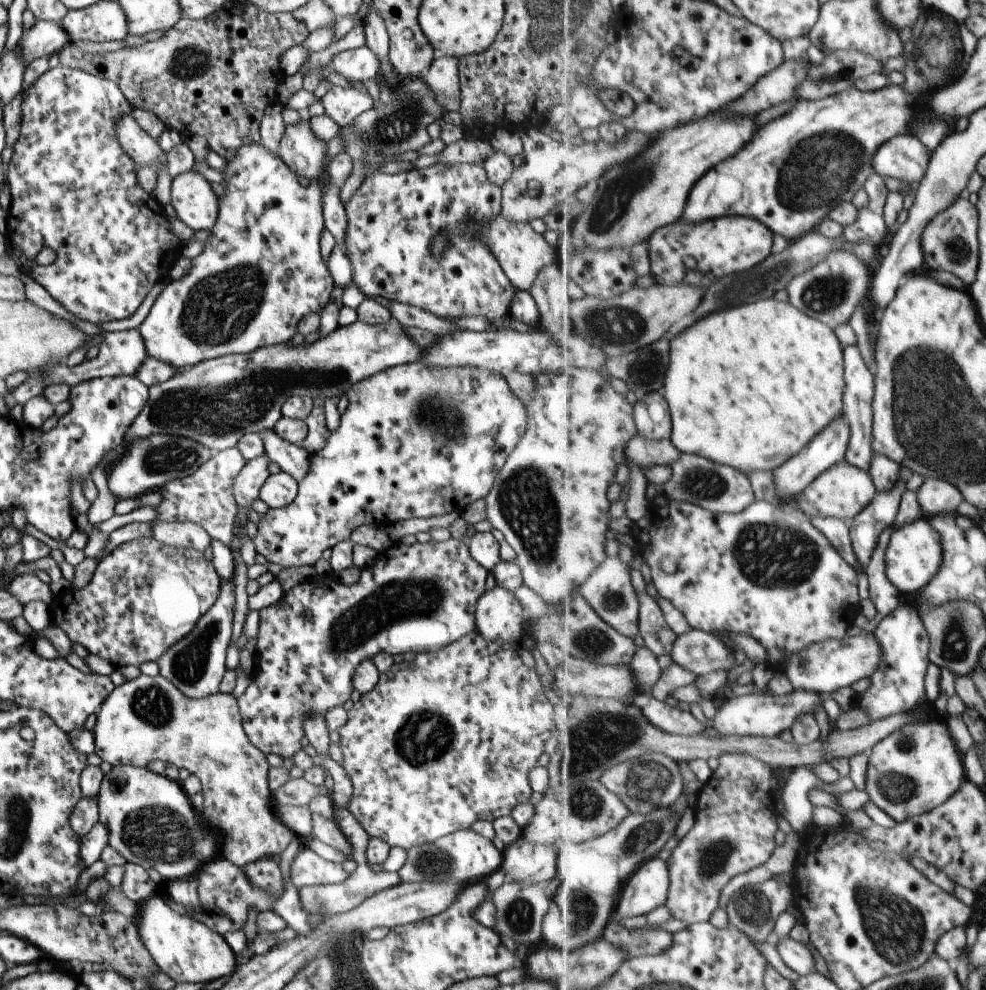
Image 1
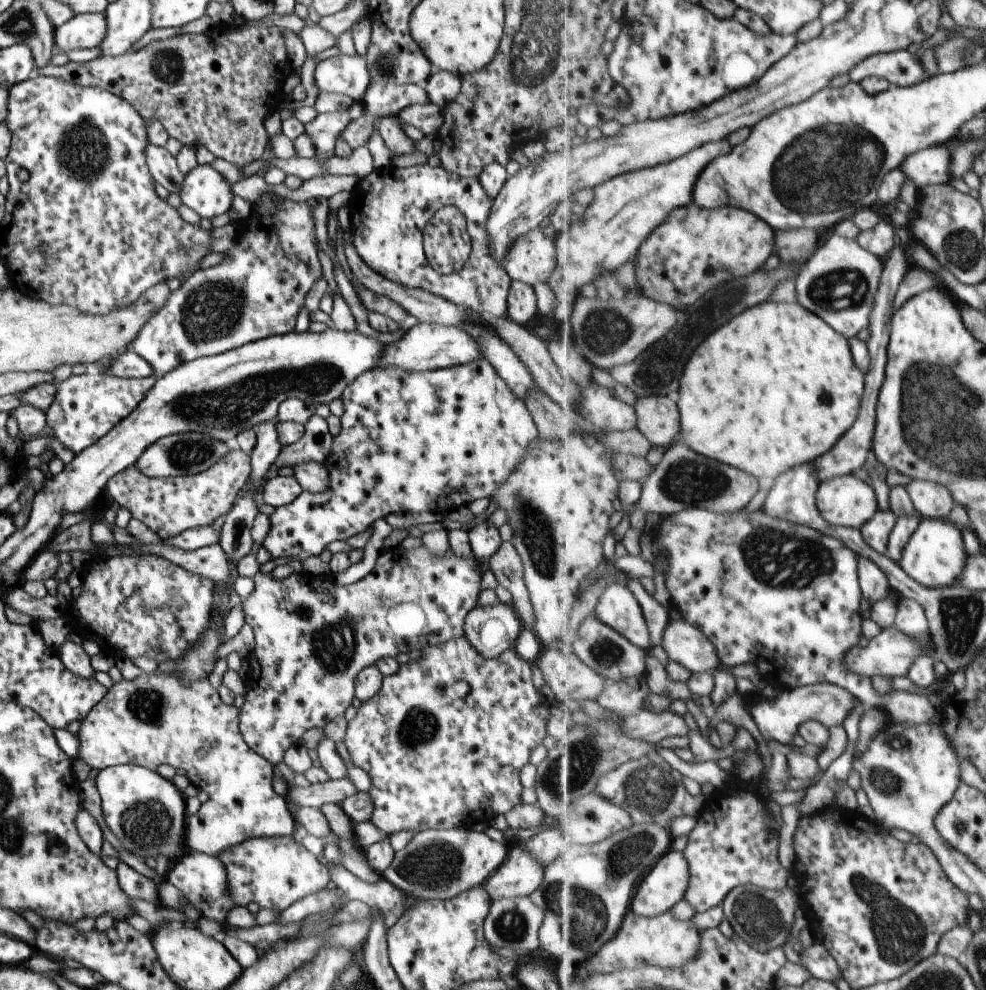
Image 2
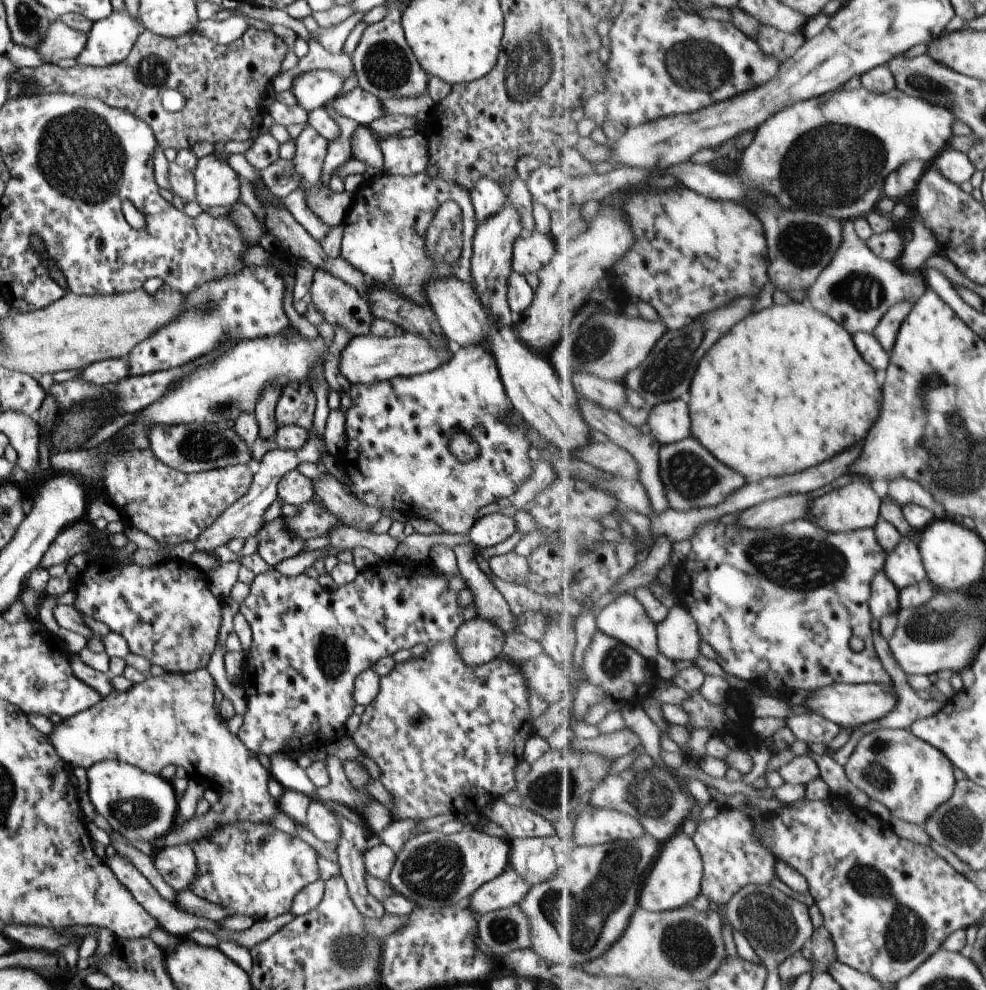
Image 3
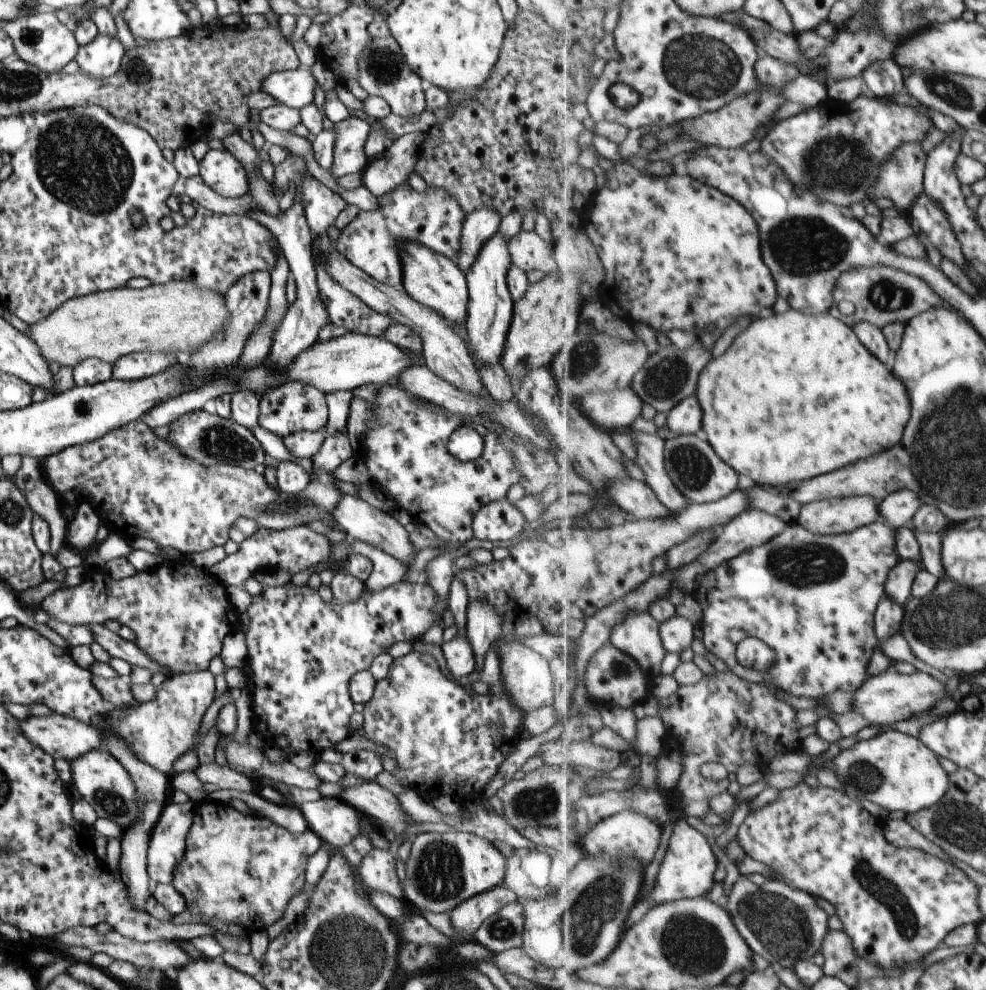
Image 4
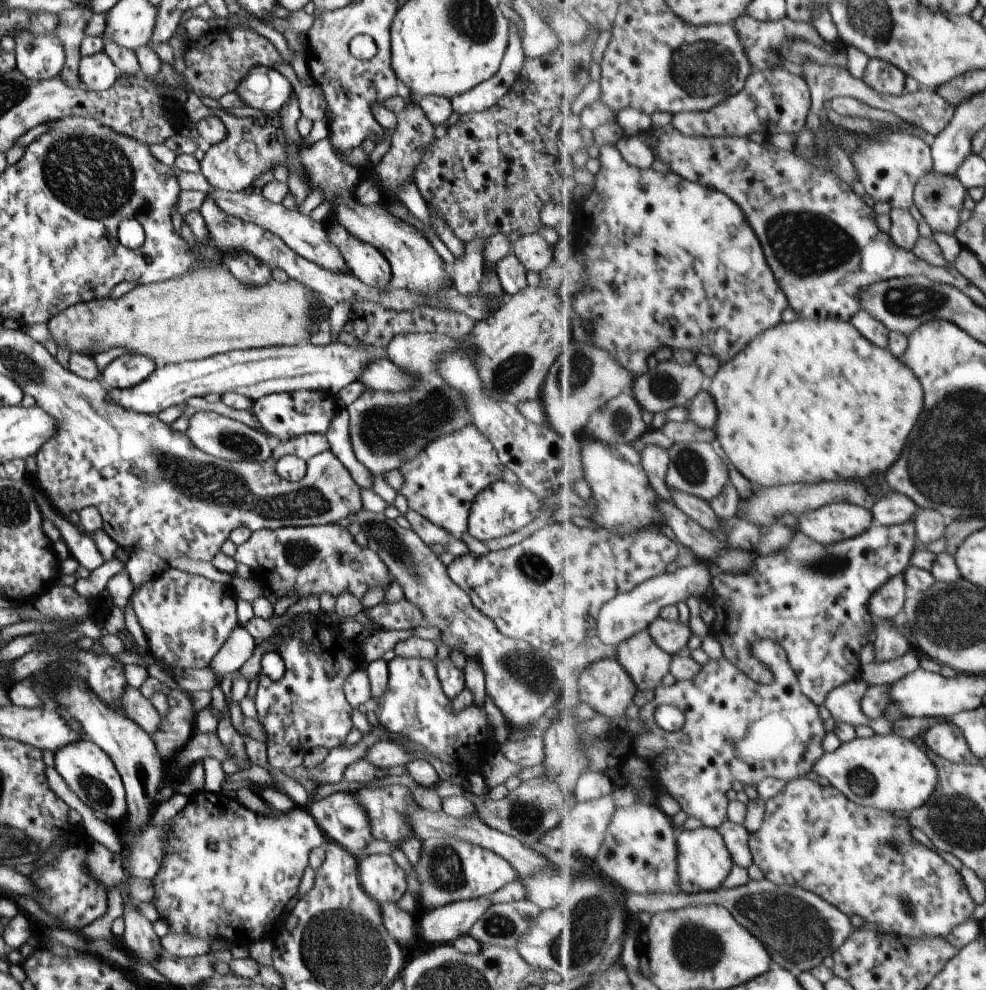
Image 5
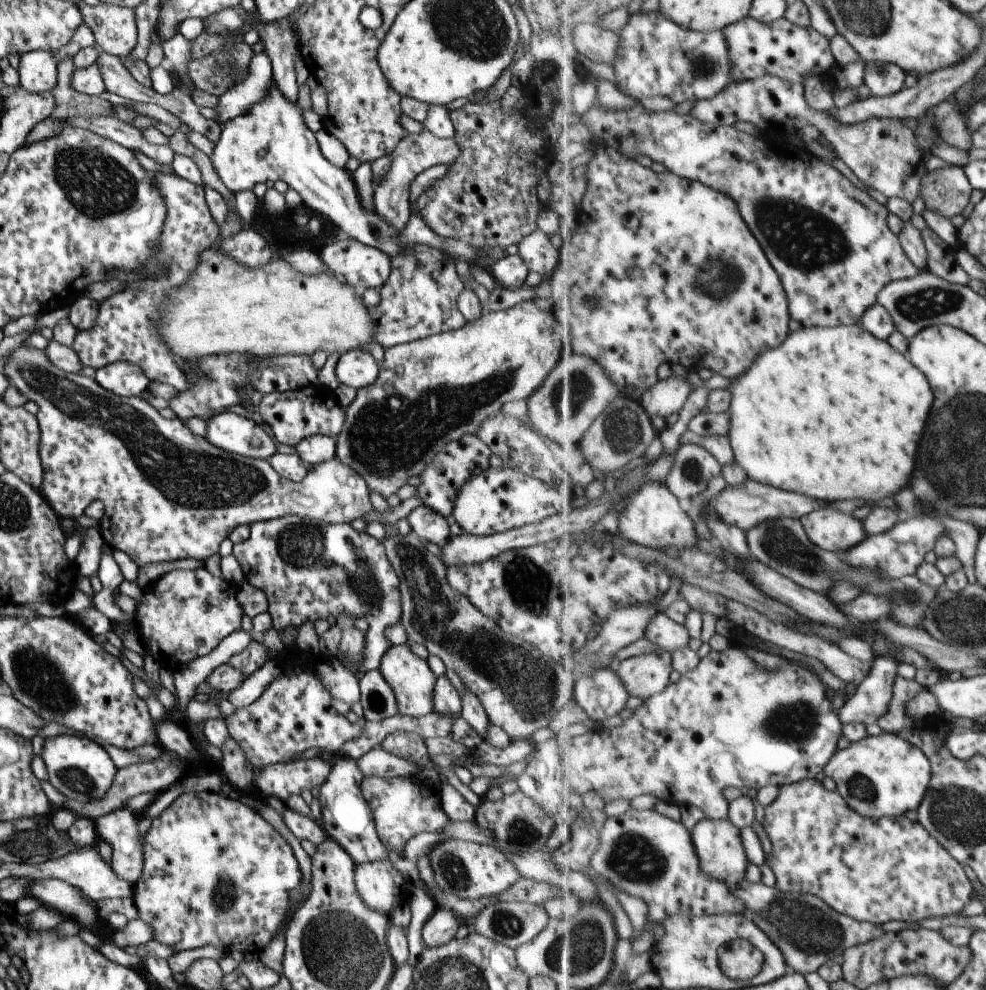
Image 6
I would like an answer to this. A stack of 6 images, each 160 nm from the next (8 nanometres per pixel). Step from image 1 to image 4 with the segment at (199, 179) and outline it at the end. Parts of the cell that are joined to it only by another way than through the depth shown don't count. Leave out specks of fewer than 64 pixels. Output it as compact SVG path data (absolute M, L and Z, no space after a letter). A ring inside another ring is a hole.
M208 149L198 162L198 175L217 194L225 198L248 192L248 176L243 165L227 149Z

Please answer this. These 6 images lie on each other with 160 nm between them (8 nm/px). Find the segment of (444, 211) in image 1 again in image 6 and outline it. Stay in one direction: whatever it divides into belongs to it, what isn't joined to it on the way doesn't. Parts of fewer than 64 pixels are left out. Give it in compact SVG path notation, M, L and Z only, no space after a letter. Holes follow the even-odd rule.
M339 236L332 244L327 244L319 252L320 259L324 266L338 278L341 278L350 287L356 291L367 288L379 290L388 279L391 272L390 259L384 252L379 249L361 244L347 236Z

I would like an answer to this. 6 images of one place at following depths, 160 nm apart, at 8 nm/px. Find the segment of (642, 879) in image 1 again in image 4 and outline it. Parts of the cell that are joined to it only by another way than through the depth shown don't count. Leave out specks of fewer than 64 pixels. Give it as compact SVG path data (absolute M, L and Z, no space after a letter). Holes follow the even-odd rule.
M677 814L678 819L673 827L667 852L659 866L659 872L651 890L632 908L626 922L626 932L629 932L654 906L673 902L679 899L703 897L715 884L715 870L717 870L717 856L713 846L709 844L707 836L697 832L691 824L687 824L686 816Z

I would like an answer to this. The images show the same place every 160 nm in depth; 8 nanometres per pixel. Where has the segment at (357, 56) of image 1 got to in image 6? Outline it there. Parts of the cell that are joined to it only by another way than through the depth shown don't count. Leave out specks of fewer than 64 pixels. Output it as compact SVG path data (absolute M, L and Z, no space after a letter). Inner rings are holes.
M253 54L247 66L248 76L218 96L214 106L215 122L220 126L242 115L253 103L259 102L271 83L272 70L265 54Z

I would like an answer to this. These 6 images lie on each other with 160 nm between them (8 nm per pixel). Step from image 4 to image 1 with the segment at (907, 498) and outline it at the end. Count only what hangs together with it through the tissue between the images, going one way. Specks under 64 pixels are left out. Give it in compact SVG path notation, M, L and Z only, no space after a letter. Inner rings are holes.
M940 477L925 479L917 490L918 499L924 509L925 517L957 514L959 504L963 502L963 493L953 482Z

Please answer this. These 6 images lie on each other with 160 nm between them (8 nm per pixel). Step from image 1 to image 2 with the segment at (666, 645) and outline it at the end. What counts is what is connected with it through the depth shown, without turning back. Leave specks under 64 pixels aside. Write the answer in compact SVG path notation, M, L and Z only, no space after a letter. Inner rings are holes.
M633 576L633 578L627 582L627 586L636 594L636 597L641 603L641 608L644 610L644 615L652 636L652 643L662 646L666 628L671 621L668 609L659 604L659 602L643 588L643 584L639 582L636 576Z

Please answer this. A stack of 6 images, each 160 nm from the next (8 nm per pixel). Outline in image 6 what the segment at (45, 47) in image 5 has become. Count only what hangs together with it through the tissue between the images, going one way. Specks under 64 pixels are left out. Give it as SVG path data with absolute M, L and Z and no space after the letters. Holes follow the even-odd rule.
M29 51L19 59L18 85L27 92L49 91L56 83L56 62L53 53L48 51Z

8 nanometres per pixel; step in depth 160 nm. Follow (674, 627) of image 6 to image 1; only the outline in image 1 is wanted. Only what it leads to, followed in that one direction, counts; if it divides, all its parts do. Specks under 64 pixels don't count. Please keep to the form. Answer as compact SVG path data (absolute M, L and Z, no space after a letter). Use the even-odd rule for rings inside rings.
M691 629L677 637L671 654L673 662L704 677L733 668L733 650L713 633Z

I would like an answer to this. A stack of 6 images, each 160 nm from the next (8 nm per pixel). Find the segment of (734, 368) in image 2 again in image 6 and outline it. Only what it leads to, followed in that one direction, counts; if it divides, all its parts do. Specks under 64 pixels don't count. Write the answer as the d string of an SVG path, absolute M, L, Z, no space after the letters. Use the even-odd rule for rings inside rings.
M861 323L854 325L839 325L838 327L802 326L800 330L792 332L789 338L777 348L766 350L752 367L740 377L732 380L729 388L732 392L732 405L729 412L732 414L730 439L732 448L739 463L747 472L749 478L757 482L785 489L792 493L807 495L818 501L830 503L835 500L865 500L871 504L889 502L887 496L893 498L901 488L909 486L915 468L917 468L917 450L919 440L925 432L935 396L933 396L932 383L920 368L917 368L909 356L898 351L887 340L877 338Z

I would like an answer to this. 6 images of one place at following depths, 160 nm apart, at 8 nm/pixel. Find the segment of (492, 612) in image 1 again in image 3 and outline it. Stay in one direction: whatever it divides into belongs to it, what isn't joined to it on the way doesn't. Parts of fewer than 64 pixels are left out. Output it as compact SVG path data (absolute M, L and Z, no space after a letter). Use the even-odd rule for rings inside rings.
M475 617L457 627L451 643L466 665L479 666L497 658L503 636L494 624Z

